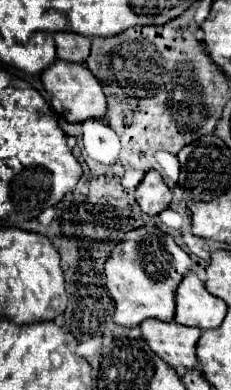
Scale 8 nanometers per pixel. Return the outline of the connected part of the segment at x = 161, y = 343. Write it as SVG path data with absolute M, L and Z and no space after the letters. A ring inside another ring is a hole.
M144 320L140 324L142 338L148 346L172 368L196 368L196 342L200 338L200 328L180 326L176 322Z

